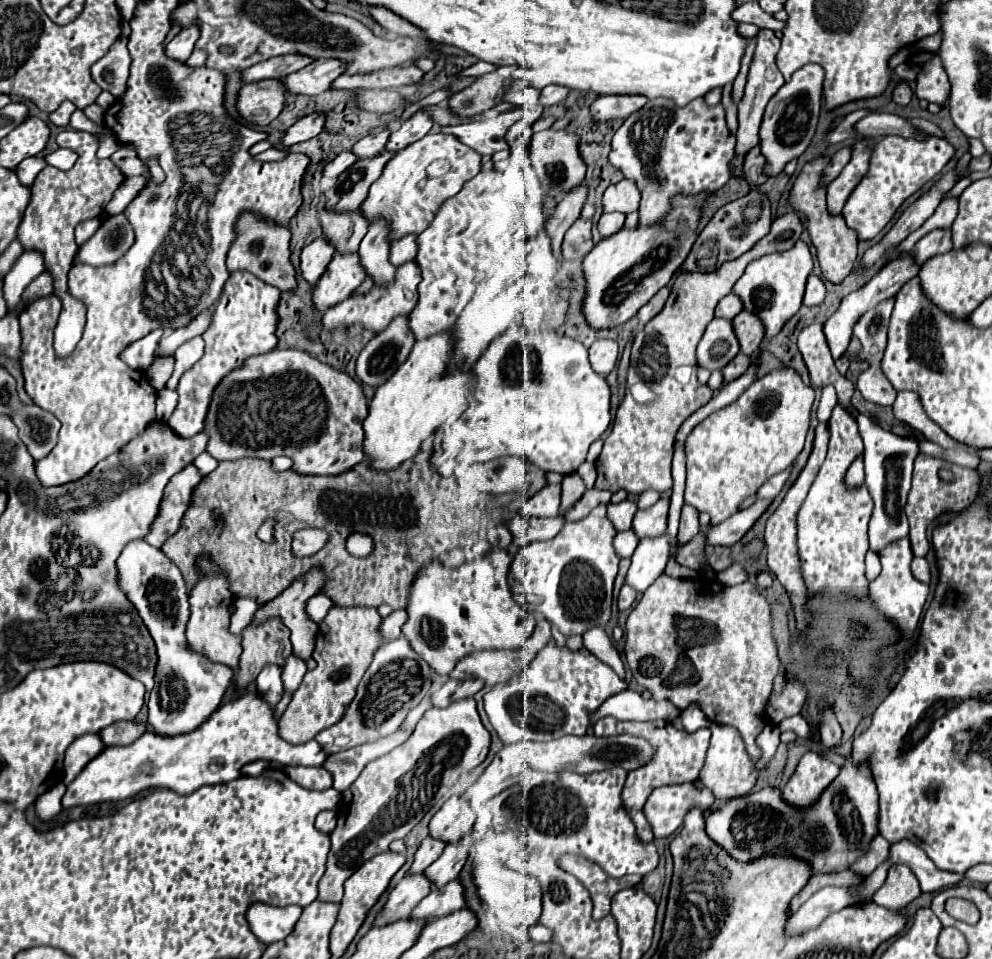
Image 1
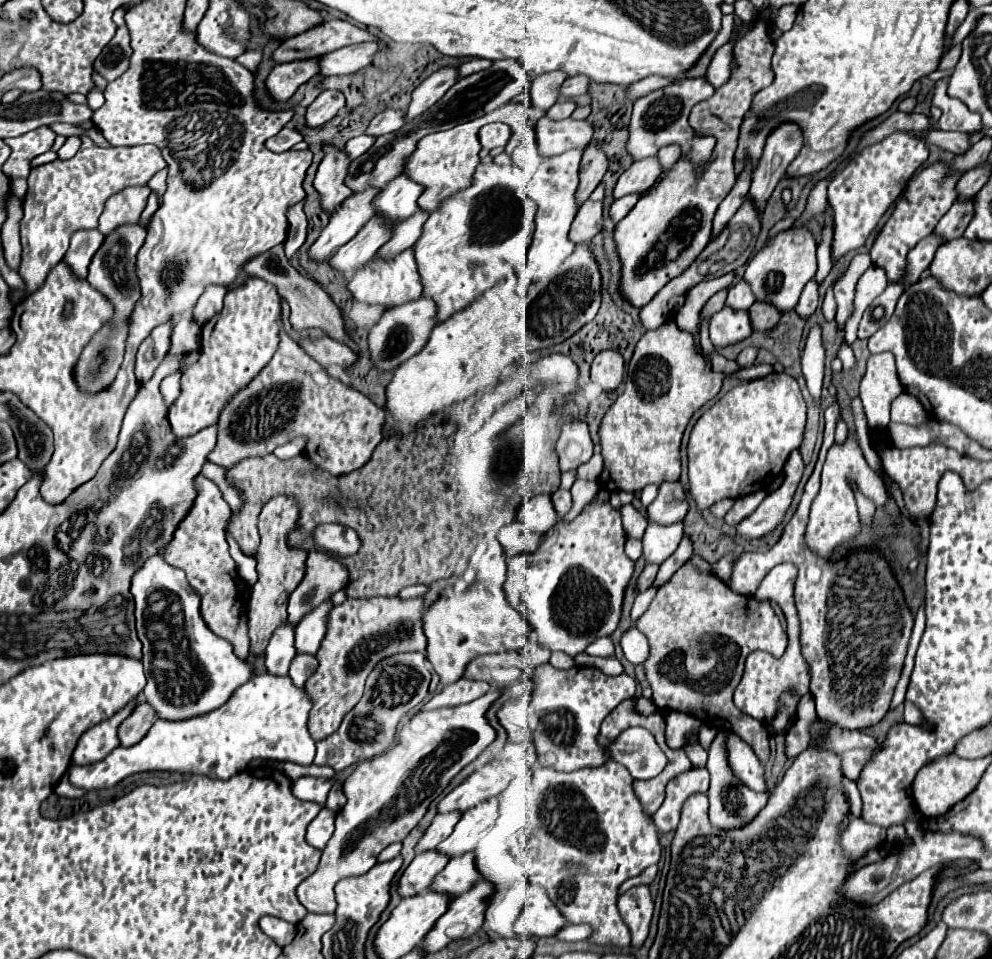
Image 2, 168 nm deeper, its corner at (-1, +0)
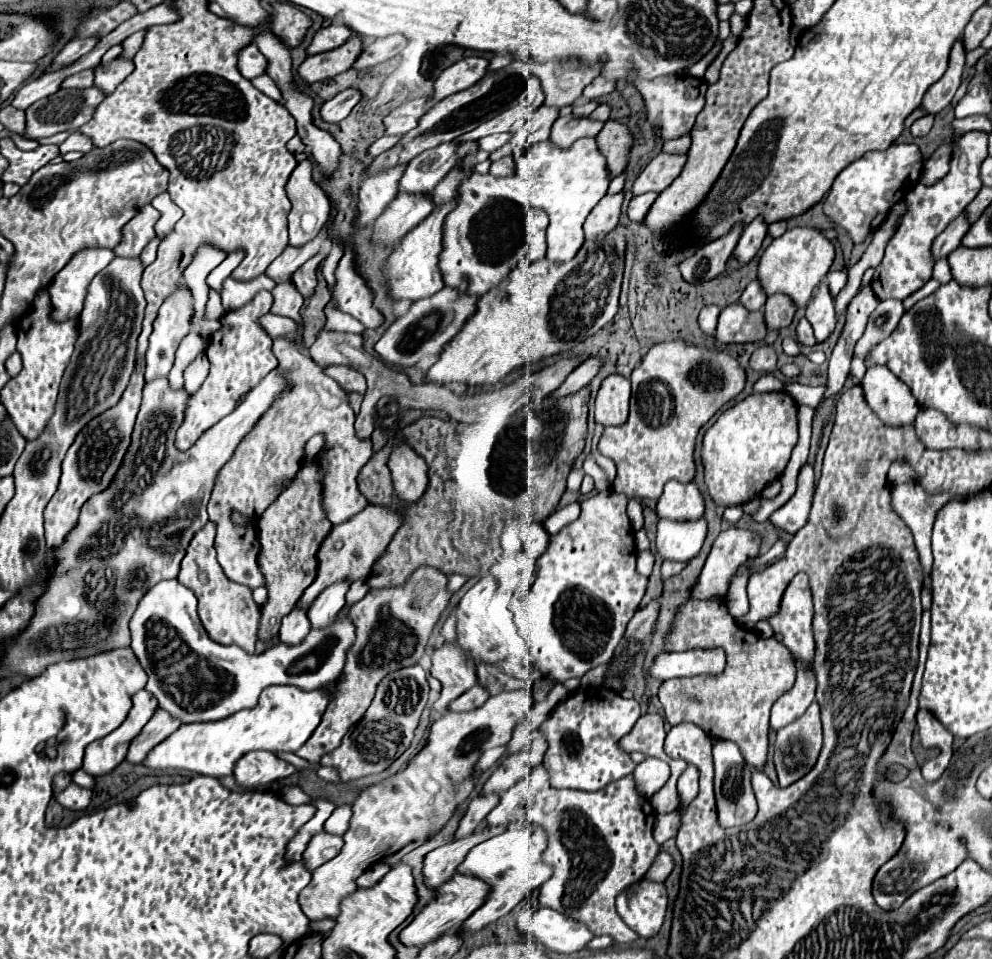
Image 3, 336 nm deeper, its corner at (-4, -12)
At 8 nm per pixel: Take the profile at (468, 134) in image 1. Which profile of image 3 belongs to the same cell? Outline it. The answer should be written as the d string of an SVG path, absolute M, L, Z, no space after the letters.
M496 133L496 135L486 135L486 137L482 137L478 143L480 143L480 149L492 153L492 151L496 151L498 147L502 147L508 139L510 139L510 133Z

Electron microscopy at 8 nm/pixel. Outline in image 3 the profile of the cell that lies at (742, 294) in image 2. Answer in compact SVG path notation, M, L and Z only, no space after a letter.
M756 279L756 281L752 281L752 283L744 289L744 293L742 293L742 297L740 297L740 303L742 303L746 309L750 309L750 311L758 311L758 309L766 303L766 299L768 299L768 295L764 293L764 289L760 287L760 283L758 283L758 279Z

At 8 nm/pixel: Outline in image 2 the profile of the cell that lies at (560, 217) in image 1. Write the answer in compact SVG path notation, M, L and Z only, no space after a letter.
M591 143L587 147L587 151L583 153L583 159L581 159L581 171L579 171L579 189L575 193L577 197L577 203L583 205L589 195L593 193L593 189L599 185L599 181L603 179L607 171L607 157L603 151L599 151L595 147L595 143Z

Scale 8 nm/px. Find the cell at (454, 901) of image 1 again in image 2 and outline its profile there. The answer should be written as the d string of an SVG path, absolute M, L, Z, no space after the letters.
M465 853L461 857L451 859L447 867L435 877L429 889L443 893L449 899L455 899L467 889L471 889L475 881L479 881L479 871L475 867L475 853Z

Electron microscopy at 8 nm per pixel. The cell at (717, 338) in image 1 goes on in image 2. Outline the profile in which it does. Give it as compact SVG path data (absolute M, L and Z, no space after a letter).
M723 307L709 321L709 335L713 347L729 347L751 335L751 323L747 311L735 311L731 307Z

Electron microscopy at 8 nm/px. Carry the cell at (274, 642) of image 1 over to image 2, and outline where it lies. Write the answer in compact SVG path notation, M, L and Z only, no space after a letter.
M273 497L263 505L263 511L259 515L259 525L257 525L261 535L261 545L257 551L259 581L251 587L251 597L247 605L249 639L251 639L249 651L255 657L261 657L265 653L265 647L271 635L275 633L275 629L287 623L287 599L305 575L307 551L287 547L287 533L295 527L297 517L299 517L299 507L297 507L297 501L291 497Z

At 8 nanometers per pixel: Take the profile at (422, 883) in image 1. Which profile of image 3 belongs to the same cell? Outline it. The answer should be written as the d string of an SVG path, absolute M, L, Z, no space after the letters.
M480 827L470 837L456 839L452 843L446 843L434 851L430 851L424 859L424 879L426 885L438 889L442 883L446 883L458 869L458 865L466 859L466 853L476 847L478 843L500 835L506 827Z

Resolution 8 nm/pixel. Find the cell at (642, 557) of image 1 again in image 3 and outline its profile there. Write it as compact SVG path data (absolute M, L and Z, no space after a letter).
M704 517L698 521L666 521L658 523L656 547L664 559L688 561L698 555L708 533L708 523Z

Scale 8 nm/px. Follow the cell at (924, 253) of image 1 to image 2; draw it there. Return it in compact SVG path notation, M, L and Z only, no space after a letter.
M953 203L953 207L949 209L947 215L941 217L941 221L935 227L935 235L943 237L943 241L953 241L959 239L965 231L965 227L969 225L973 217L973 203Z

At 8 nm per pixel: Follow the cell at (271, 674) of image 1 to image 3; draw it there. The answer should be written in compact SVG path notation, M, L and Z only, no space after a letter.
M294 607L284 619L280 627L280 641L288 645L298 645L310 631L310 621L308 621L308 611Z

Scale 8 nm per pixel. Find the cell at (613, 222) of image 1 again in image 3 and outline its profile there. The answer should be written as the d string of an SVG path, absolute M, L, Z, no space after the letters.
M644 193L644 195L636 195L632 197L630 205L628 205L628 217L632 221L642 221L646 217L646 213L652 207L652 201L658 197L658 193Z

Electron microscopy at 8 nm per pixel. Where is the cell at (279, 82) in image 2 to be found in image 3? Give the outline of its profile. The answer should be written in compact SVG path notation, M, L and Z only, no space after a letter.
M352 35L350 41L346 41L346 45L340 45L334 51L306 57L306 61L298 69L300 77L308 83L336 77L338 73L348 71L360 53L362 53L362 37Z

